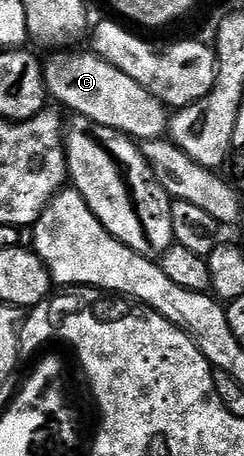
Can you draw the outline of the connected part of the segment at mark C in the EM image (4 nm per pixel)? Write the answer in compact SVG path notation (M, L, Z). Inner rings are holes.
M56 51L49 56L52 58L44 61L44 82L53 102L61 101L66 108L80 113L76 115L93 121L97 127L116 129L132 139L140 137L141 142L163 138L169 132L170 113L164 102L95 53L76 52L80 51Z

